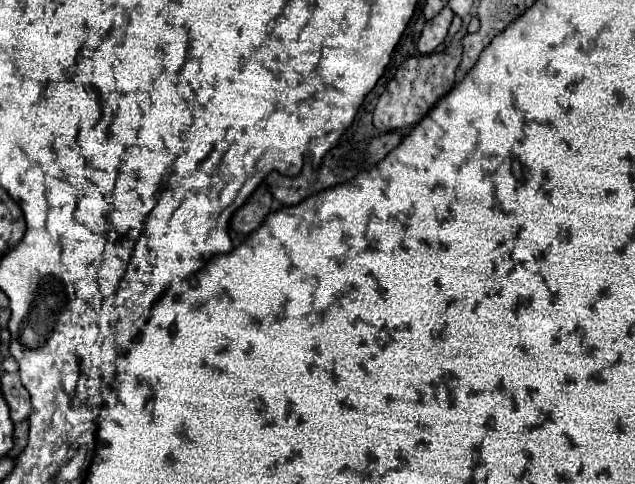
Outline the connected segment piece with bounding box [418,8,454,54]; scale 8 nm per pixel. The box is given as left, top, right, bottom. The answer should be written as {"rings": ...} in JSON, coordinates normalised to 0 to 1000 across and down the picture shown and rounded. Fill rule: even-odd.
{"rings":[[[699,17],[690,33],[683,33],[680,41],[671,45],[671,54],[668,54],[668,62],[665,62],[661,79],[658,79],[658,103],[665,112],[680,112],[702,83],[712,37],[715,37],[712,21]]]}

